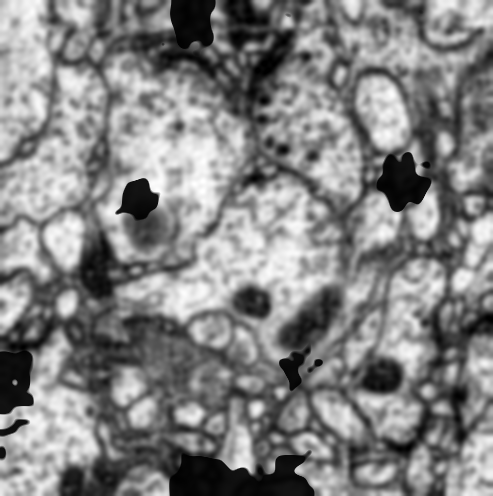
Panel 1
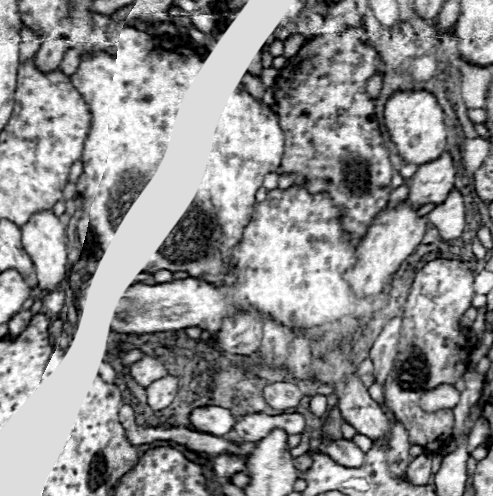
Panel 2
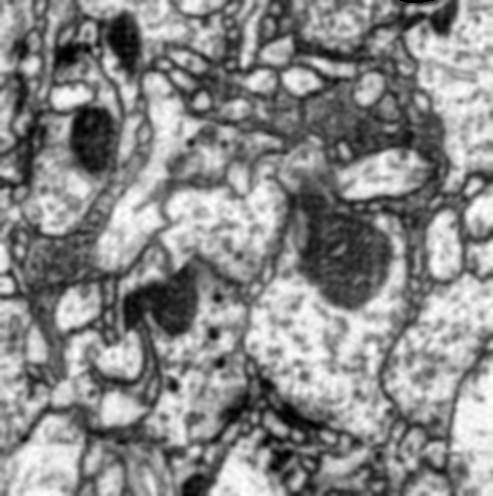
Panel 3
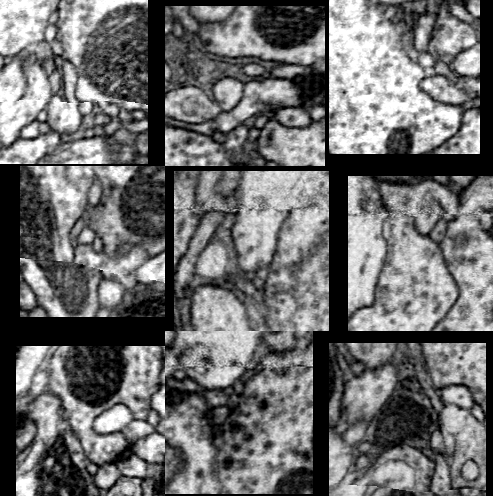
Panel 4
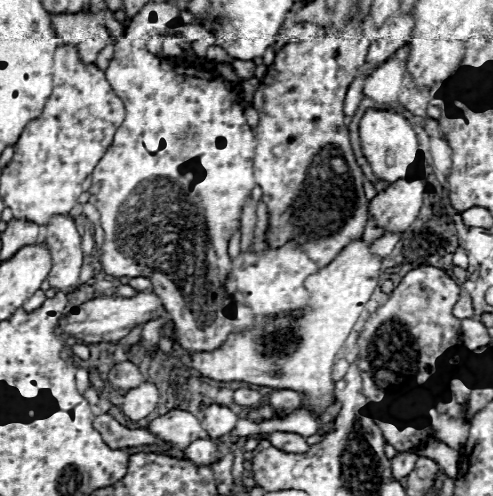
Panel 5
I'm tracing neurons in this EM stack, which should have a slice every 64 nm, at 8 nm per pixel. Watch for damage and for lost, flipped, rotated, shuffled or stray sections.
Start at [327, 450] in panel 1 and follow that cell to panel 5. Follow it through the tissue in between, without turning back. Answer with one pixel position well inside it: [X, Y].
[291, 443]

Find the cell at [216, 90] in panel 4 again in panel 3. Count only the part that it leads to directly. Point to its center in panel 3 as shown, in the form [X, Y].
[264, 81]

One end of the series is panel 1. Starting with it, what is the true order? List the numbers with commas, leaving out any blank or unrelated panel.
1, 2, 3, 5, 4

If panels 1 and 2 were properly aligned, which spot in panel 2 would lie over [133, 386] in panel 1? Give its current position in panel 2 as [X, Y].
[153, 368]

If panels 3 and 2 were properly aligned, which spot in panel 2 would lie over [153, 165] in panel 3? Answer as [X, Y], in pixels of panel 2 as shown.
[354, 333]

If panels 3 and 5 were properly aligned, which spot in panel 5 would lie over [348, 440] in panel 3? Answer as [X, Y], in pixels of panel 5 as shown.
[153, 48]

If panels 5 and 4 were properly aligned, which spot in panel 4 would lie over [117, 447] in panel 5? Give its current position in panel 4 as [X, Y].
[447, 106]

